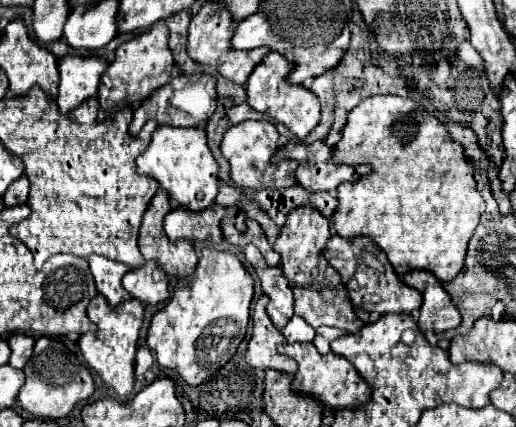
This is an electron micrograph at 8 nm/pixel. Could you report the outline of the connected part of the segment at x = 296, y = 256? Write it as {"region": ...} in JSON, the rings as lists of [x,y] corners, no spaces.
{"region":[[[303,205],[289,213],[287,223],[283,225],[277,241],[273,243],[273,249],[281,255],[281,269],[285,277],[293,283],[295,315],[303,317],[315,329],[321,325],[333,325],[347,333],[355,333],[365,323],[357,317],[349,295],[345,293],[345,285],[341,285],[335,275],[327,275],[329,263],[323,257],[323,249],[327,247],[329,239],[329,219],[325,219],[317,209]]]}

